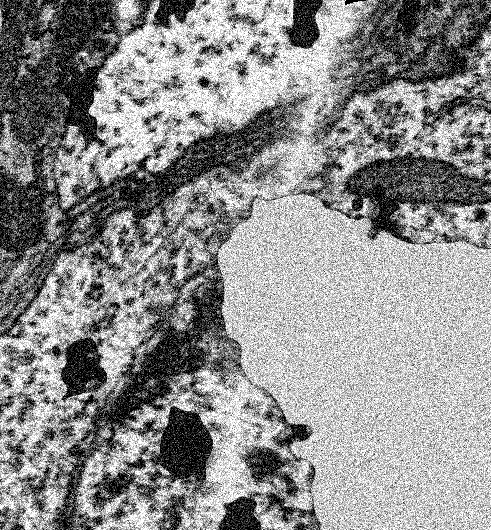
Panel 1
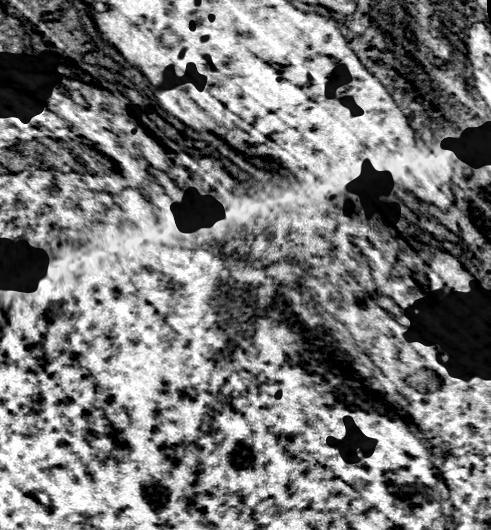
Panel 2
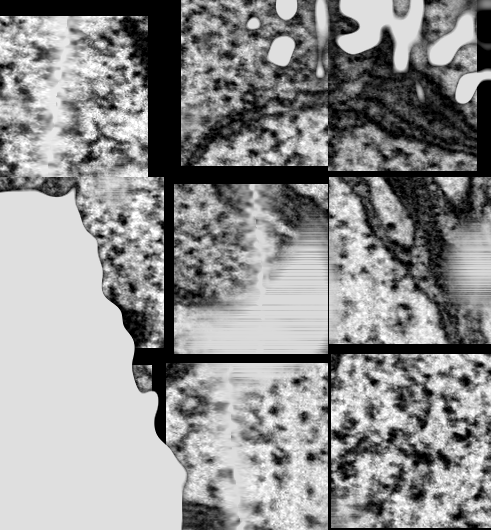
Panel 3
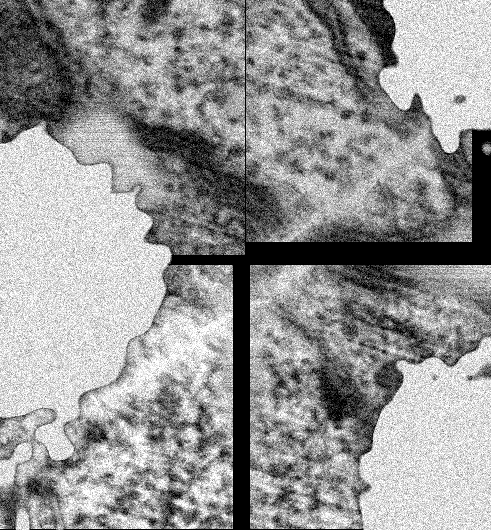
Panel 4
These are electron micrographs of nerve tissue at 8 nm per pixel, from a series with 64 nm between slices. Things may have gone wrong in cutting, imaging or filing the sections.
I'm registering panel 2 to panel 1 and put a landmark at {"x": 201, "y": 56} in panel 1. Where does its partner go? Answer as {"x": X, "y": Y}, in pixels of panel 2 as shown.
{"x": 285, "y": 71}

